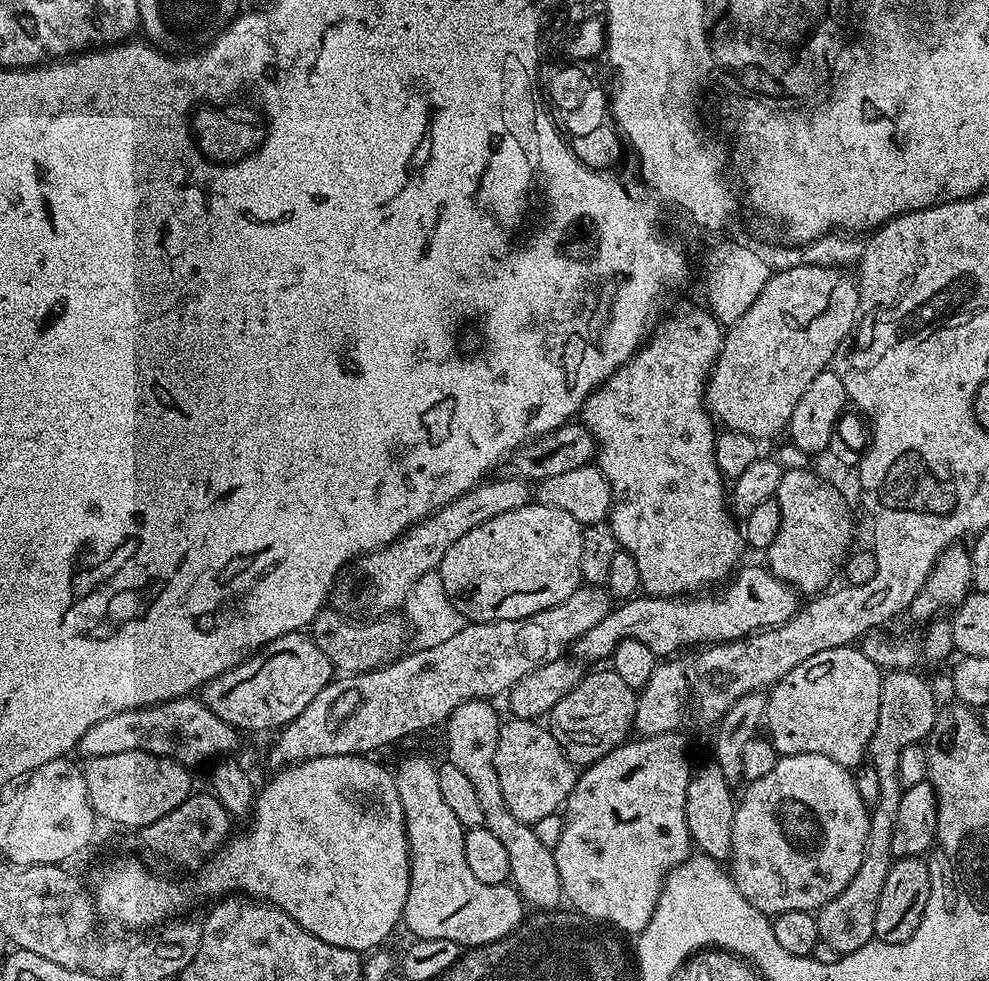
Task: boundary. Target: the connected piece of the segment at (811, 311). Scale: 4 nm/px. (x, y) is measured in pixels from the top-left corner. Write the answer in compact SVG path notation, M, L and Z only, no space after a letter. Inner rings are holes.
M799 262L793 264L793 268L784 268L781 272L773 271L754 304L724 332L724 344L720 348L715 366L712 367L712 373L708 375L704 390L704 403L708 411L725 429L753 436L758 442L765 442L764 440L787 429L790 418L794 414L794 406L798 406L798 398L802 398L802 394L806 394L806 386L810 386L810 382L814 382L814 378L818 378L818 374L831 365L833 358L836 357L836 351L851 337L861 313L860 286L857 277L853 273L851 276L851 271L842 268L823 268L817 264Z

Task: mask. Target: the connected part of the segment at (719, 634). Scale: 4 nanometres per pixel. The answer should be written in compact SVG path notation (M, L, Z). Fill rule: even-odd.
M760 566L760 568L741 567L727 581L726 587L720 591L724 590L725 592L720 592L717 596L708 596L712 594L688 594L685 596L637 594L623 601L619 606L613 607L606 614L606 618L602 618L602 622L598 622L598 626L594 626L594 630L586 630L586 634L578 637L570 649L571 655L581 662L589 662L588 660L607 661L613 650L623 640L637 640L642 642L642 646L650 646L650 650L657 658L668 658L681 650L692 650L697 646L727 644L730 640L743 640L744 637L751 636L753 632L758 632L761 628L776 628L792 617L798 607L796 589L791 588L789 584L782 583L764 566Z

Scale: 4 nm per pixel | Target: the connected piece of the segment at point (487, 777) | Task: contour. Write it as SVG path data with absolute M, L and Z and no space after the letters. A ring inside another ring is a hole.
M468 700L465 704L459 704L448 715L442 728L445 738L448 739L446 760L447 763L458 766L458 770L462 770L462 774L466 774L466 779L474 786L482 809L483 827L488 828L490 834L495 834L502 841L502 847L510 857L510 883L521 900L532 910L556 910L564 900L562 882L558 878L556 853L538 842L533 825L518 822L518 818L510 814L506 798L502 798L502 786L498 782L498 770L494 766L502 716L490 705L488 700Z

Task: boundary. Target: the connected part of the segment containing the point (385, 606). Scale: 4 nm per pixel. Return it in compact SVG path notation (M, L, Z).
M504 474L501 480L496 479L485 479L454 502L437 508L426 519L407 528L394 542L364 553L355 561L356 569L345 571L333 584L331 607L349 618L375 618L395 613L414 584L428 571L439 569L446 550L450 550L462 534L474 530L474 526L482 526L482 522L490 518L498 518L498 514L518 510L533 499L534 492L529 481L511 474Z

